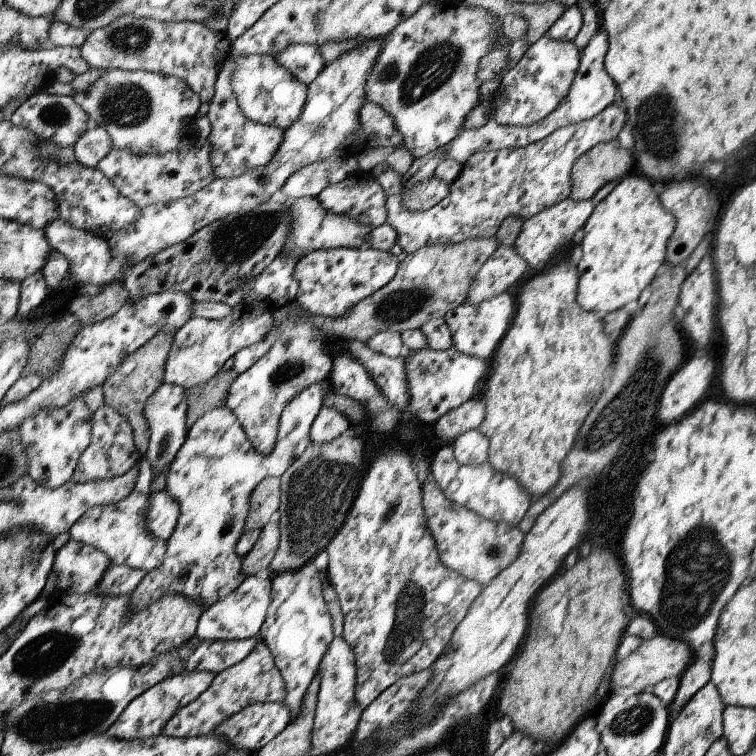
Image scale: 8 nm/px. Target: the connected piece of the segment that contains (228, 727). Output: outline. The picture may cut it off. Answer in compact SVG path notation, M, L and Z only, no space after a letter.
M255 703L224 720L213 734L226 738L233 749L257 752L289 723L290 712L282 703Z

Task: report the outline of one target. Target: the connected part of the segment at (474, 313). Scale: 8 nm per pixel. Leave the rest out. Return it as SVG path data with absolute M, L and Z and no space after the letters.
M502 292L490 300L484 300L480 304L462 304L452 310L445 318L446 325L452 334L453 349L464 355L478 356L480 360L489 360L495 355L500 340L512 325L512 318L516 315L516 301L508 294Z

